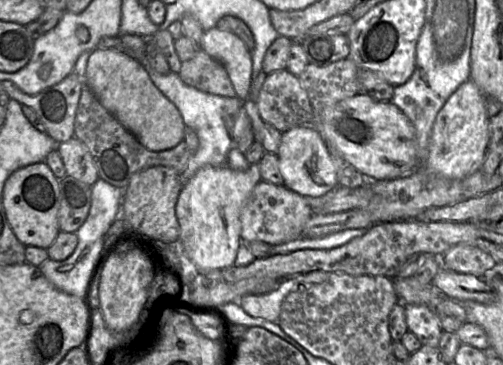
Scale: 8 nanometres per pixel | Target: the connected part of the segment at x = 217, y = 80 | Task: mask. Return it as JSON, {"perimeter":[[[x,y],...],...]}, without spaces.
{"perimeter":[[[201,49],[198,50],[191,59],[181,63],[181,70],[178,75],[186,85],[191,86],[199,91],[222,97],[237,96],[223,64],[212,58]]]}

